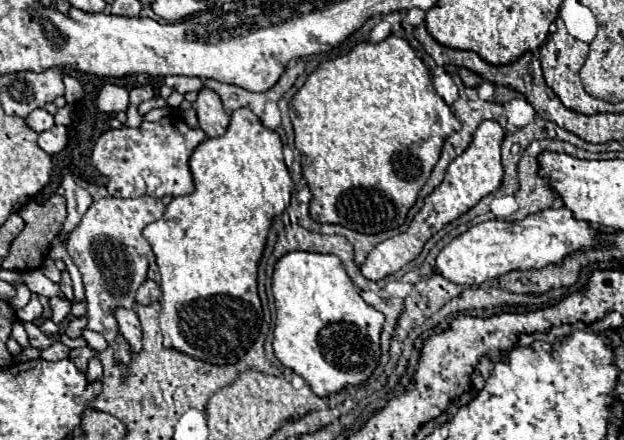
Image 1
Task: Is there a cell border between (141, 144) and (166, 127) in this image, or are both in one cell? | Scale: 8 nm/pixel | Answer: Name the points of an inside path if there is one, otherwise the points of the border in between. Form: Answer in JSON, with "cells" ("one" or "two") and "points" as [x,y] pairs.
{"cells":"one","points":[[157,141]]}

